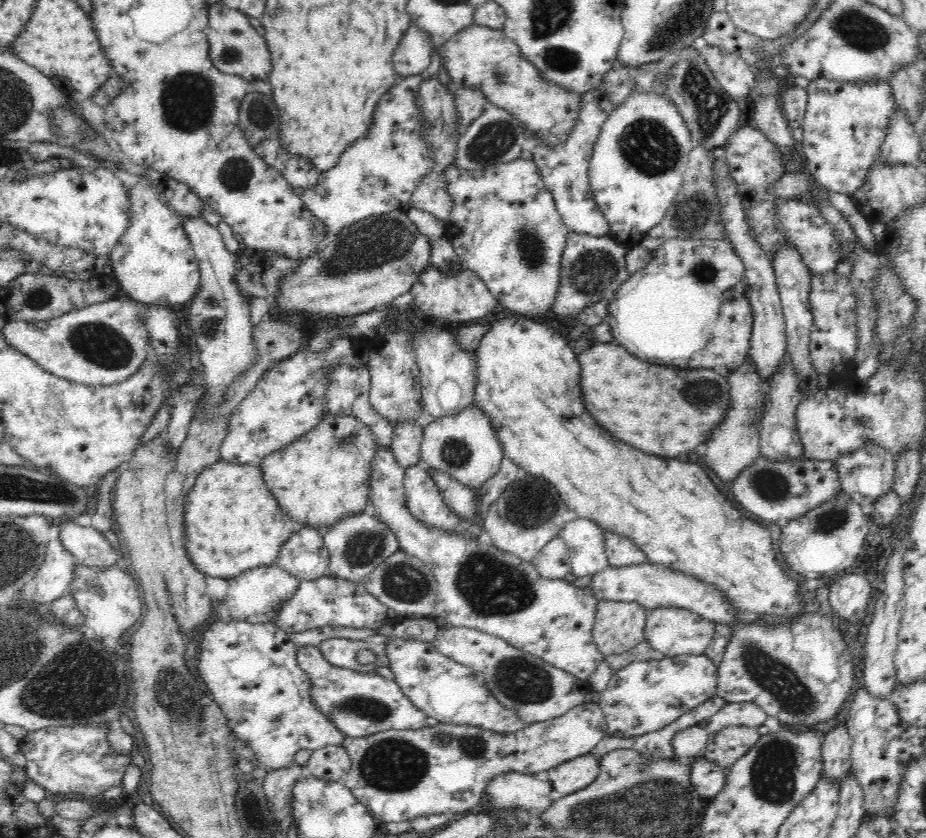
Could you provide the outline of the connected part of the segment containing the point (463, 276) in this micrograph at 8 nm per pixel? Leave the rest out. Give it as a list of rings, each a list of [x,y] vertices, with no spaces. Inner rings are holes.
[[[431,266],[424,271],[424,274],[418,277],[416,284],[412,286],[410,294],[412,295],[412,302],[414,306],[425,315],[425,317],[436,318],[436,320],[442,320],[450,327],[456,328],[458,324],[464,324],[466,320],[468,322],[474,322],[478,318],[484,318],[484,316],[490,316],[494,314],[494,310],[497,305],[497,299],[490,293],[490,290],[486,287],[486,284],[480,277],[470,273],[466,269],[462,269],[461,273],[449,274],[450,271],[436,271]]]

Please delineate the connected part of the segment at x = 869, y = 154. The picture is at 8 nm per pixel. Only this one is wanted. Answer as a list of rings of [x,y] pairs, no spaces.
[[[820,77],[811,80],[806,89],[808,102],[801,128],[803,130],[802,147],[808,172],[828,191],[848,196],[855,194],[859,186],[867,181],[868,171],[880,159],[881,144],[886,138],[889,118],[897,106],[891,84],[888,81],[833,81]]]

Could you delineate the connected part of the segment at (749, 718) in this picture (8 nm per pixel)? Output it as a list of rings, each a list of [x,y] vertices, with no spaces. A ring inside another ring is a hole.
[[[754,702],[726,703],[716,714],[709,719],[706,729],[711,736],[720,734],[724,728],[730,725],[740,725],[745,728],[758,728],[762,725],[767,714]]]

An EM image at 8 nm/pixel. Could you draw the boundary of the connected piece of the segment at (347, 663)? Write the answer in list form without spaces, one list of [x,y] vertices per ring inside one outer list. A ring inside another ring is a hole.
[[[376,637],[366,639],[350,640],[348,638],[329,638],[320,642],[319,649],[323,657],[334,666],[349,668],[350,670],[372,673],[381,666],[388,667],[389,660],[385,643]],[[361,650],[372,650],[377,656],[376,662],[372,664],[358,663],[358,652]]]

